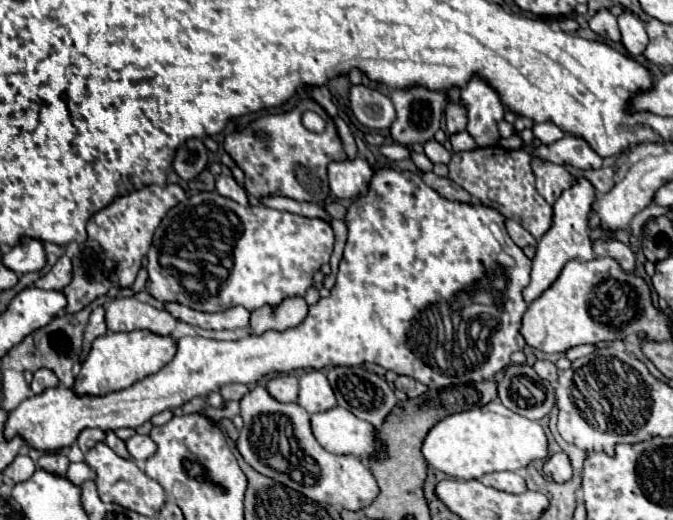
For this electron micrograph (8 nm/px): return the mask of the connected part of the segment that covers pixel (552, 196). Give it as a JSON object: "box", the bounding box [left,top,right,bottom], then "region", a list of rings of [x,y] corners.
{"box":[531,155,573,205],"region":[[[531,155],[531,167],[537,177],[537,191],[549,205],[557,201],[563,189],[573,185],[573,175],[567,173],[563,165],[549,163],[537,155]]]}

